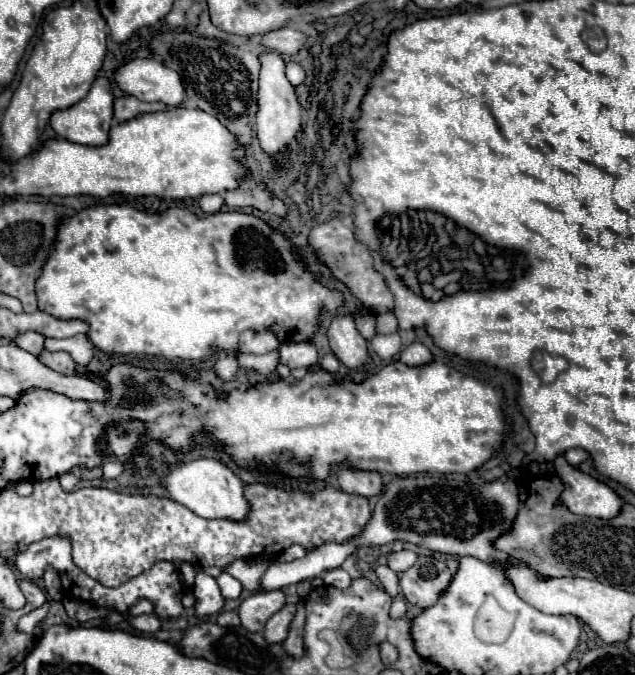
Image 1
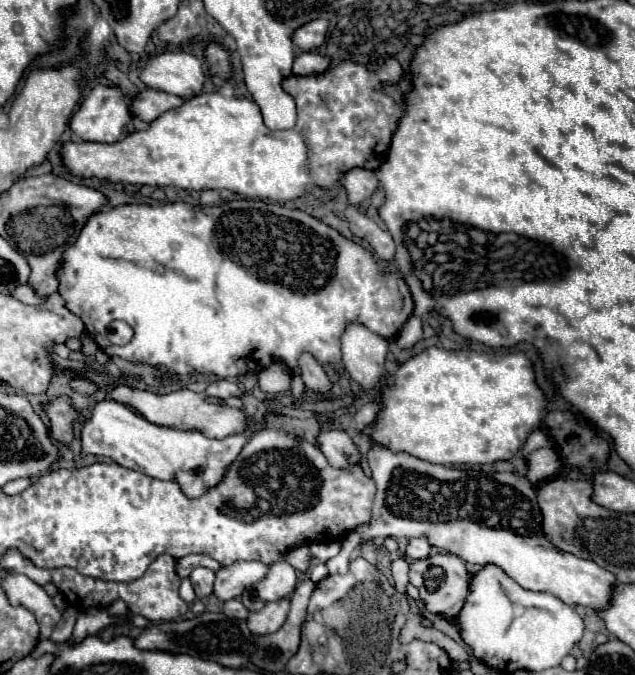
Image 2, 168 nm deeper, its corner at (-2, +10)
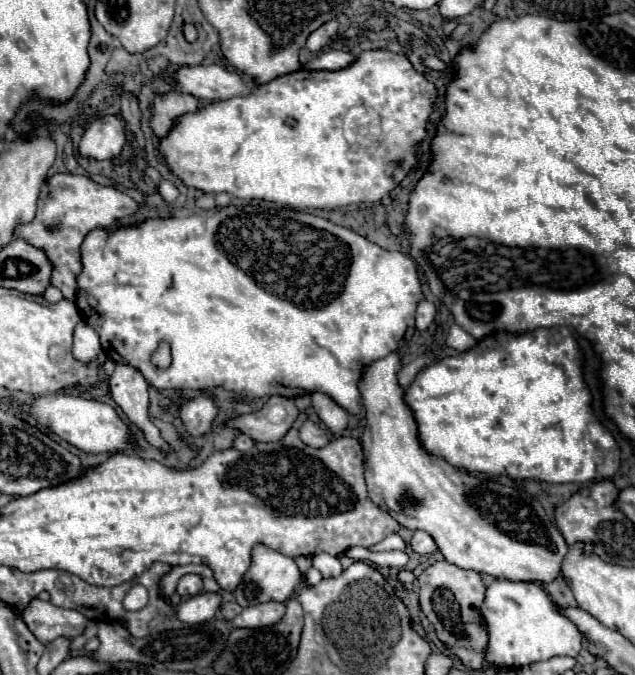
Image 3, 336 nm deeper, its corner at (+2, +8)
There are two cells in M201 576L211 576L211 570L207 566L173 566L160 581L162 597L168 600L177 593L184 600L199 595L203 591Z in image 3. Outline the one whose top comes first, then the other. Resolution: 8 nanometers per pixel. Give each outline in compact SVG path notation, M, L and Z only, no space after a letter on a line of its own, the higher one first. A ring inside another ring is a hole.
M175 565L172 570L164 576L160 581L160 591L162 597L168 600L170 596L176 593L178 580L185 576L185 574L198 574L199 576L211 576L211 570L207 566L182 566Z
M185 574L178 580L176 593L182 600L197 596L203 591L202 577L198 574Z

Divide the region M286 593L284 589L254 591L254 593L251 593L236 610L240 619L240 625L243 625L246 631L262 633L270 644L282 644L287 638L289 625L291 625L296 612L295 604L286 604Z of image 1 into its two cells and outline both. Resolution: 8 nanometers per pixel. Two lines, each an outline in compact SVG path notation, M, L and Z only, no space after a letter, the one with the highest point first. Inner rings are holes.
M286 590L254 591L236 610L240 625L249 632L262 633L265 622L285 606Z
M287 603L265 622L262 634L267 639L267 642L270 642L270 644L282 644L285 641L295 612L296 605Z

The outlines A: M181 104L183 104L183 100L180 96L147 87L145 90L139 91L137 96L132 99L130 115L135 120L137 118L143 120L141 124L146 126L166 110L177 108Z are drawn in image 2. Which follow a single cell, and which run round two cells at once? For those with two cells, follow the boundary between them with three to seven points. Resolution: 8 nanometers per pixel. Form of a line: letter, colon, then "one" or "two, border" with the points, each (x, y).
A: one

